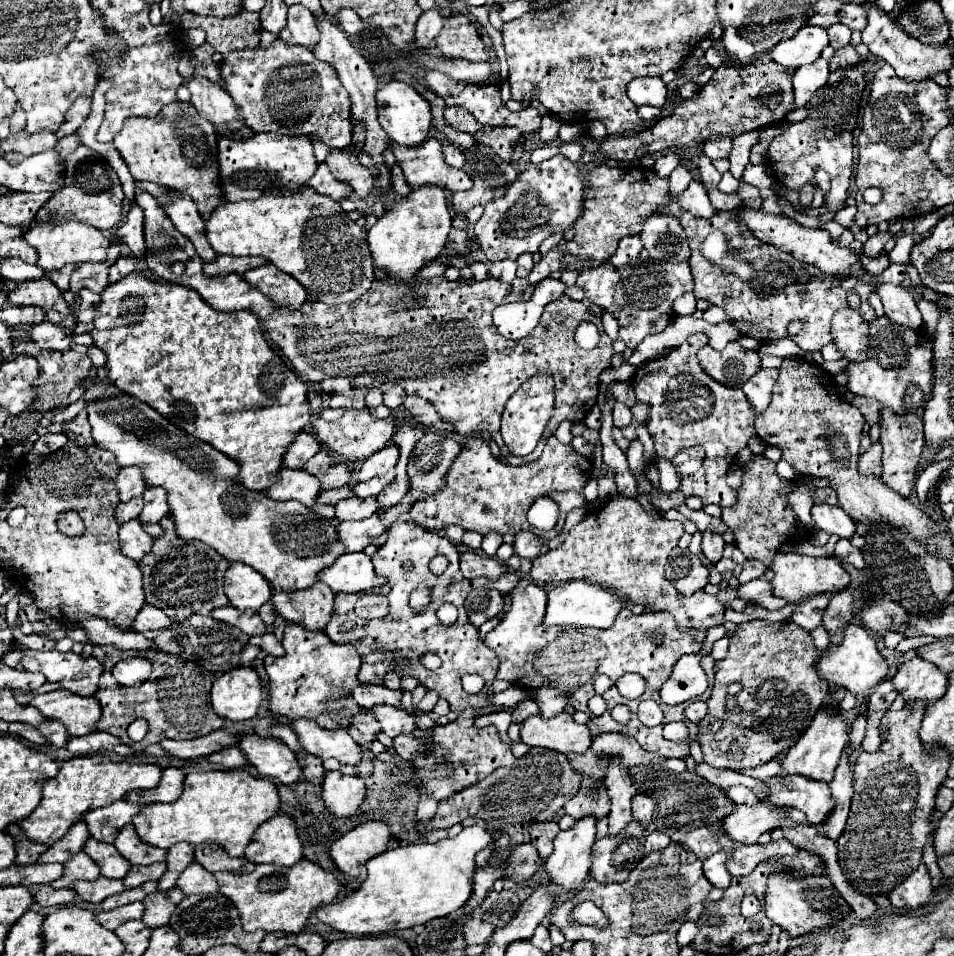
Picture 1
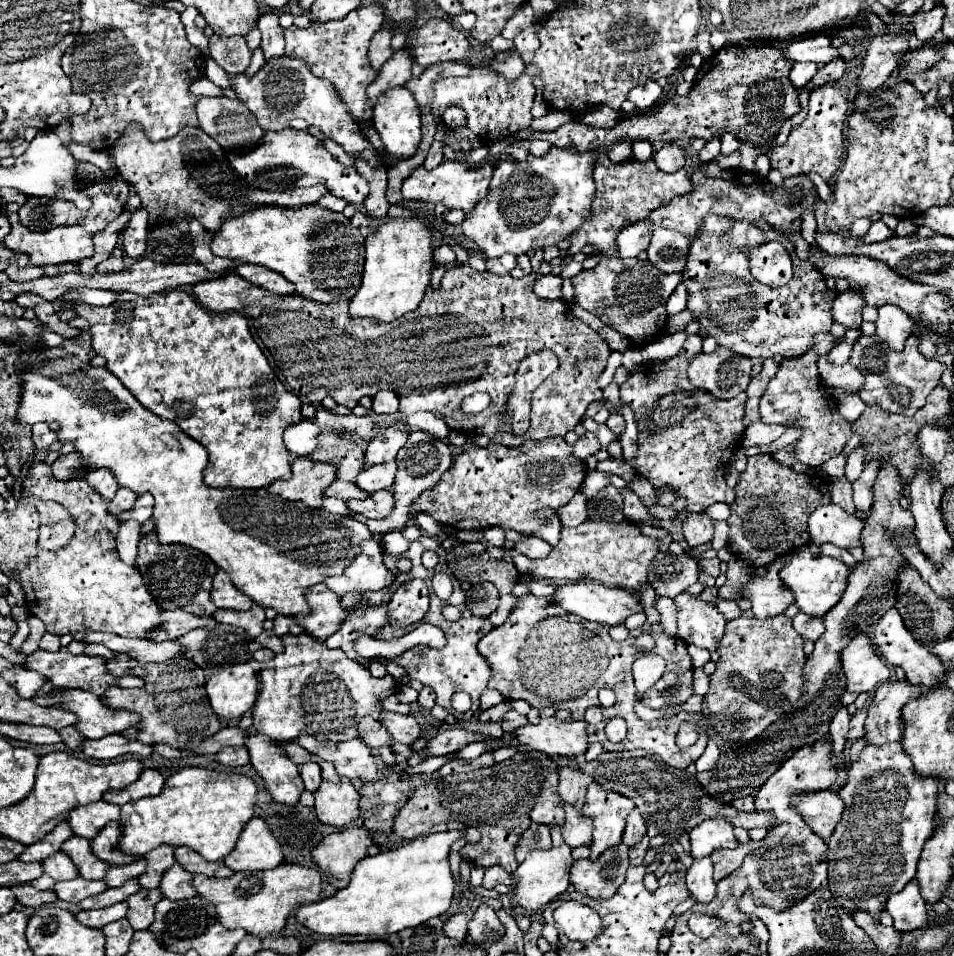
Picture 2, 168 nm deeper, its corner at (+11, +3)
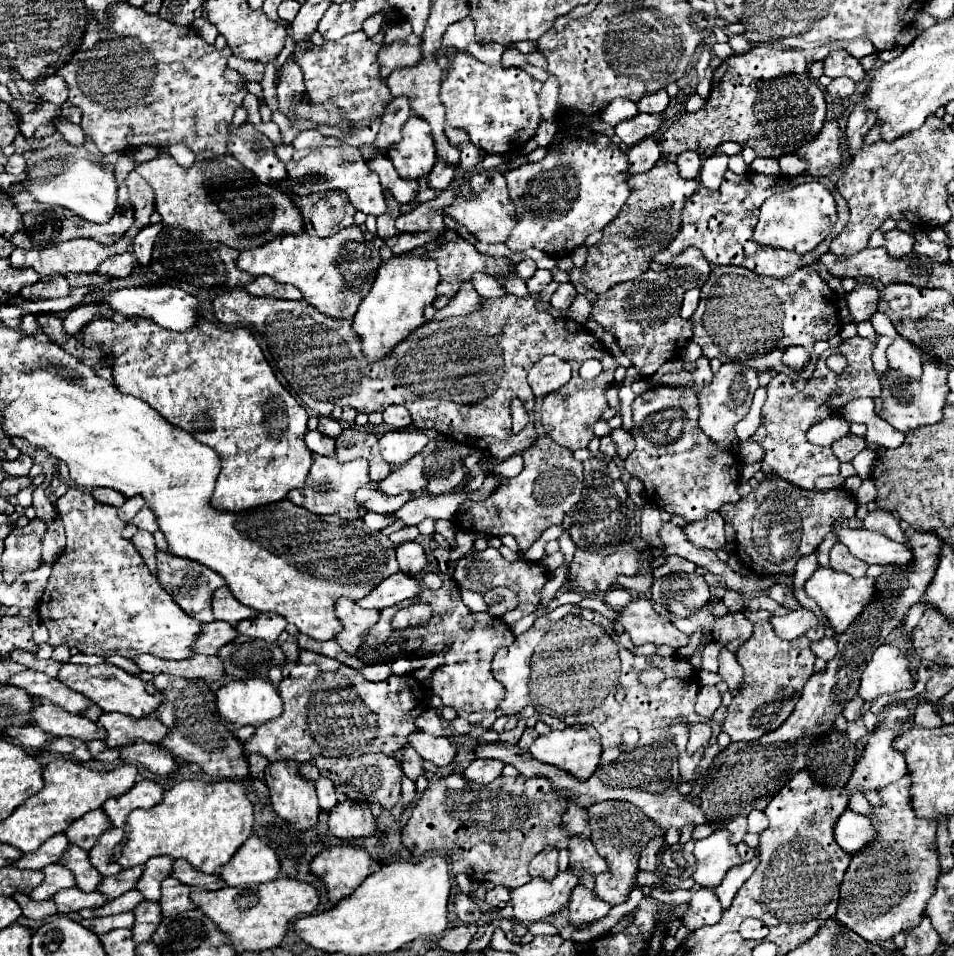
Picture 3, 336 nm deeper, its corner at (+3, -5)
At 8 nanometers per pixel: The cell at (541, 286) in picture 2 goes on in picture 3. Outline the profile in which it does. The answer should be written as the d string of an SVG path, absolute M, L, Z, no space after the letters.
M561 283L557 287L557 291L553 293L553 297L551 297L551 305L555 309L569 309L575 295L577 295L577 291L575 291L575 287L571 283Z

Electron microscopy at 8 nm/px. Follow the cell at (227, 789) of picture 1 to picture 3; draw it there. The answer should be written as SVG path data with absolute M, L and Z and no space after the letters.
M181 781L165 791L165 797L153 809L137 809L129 815L121 857L115 861L123 867L143 865L155 855L187 859L203 873L217 873L253 833L253 803L247 799L241 783L235 781Z

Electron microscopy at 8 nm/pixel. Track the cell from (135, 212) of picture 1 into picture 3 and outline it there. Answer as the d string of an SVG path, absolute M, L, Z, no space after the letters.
M157 223L157 225L147 225L147 227L143 227L139 233L137 233L137 237L133 239L133 253L135 253L135 257L137 257L137 261L141 263L141 265L149 265L149 261L151 261L151 251L153 251L153 241L155 241L155 237L159 235L159 231L161 231L161 223Z

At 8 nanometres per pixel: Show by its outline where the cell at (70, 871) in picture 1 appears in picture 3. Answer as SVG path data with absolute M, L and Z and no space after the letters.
M53 863L49 867L43 869L45 873L45 879L39 887L35 887L31 891L31 899L35 901L45 901L45 899L53 899L53 895L59 891L59 889L69 889L69 887L75 887L77 881L73 879L73 873L61 865L61 863Z

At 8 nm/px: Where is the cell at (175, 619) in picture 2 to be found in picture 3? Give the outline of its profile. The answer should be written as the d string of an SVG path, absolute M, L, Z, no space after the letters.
M211 621L201 625L201 635L197 635L193 643L193 651L203 655L217 655L217 649L233 641L235 637L237 637L237 631L233 625L225 621Z

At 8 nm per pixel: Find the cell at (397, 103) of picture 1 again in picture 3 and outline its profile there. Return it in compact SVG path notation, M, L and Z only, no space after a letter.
M411 115L403 125L403 139L389 147L387 157L405 179L417 179L429 173L435 165L435 143L429 123L417 115Z

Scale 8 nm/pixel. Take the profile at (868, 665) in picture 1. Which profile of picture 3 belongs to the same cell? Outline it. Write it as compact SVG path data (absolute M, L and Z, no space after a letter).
M881 645L873 653L861 675L859 697L863 701L873 701L879 695L897 693L903 689L913 689L913 671L911 659L893 645Z

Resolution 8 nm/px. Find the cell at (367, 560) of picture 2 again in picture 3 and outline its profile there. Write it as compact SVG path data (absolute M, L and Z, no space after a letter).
M395 573L387 579L383 579L365 599L357 599L359 607L365 609L385 609L385 607L393 607L399 605L407 599L413 599L421 593L419 583L405 573Z

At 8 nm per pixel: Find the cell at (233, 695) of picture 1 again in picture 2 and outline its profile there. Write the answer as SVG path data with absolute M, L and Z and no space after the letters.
M249 663L233 665L211 675L205 689L213 711L219 717L235 719L255 705L259 695L259 677Z

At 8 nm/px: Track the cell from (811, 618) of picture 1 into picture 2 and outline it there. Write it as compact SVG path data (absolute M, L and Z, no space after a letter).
M797 613L793 617L793 627L803 639L811 639L811 641L819 639L825 633L823 619L811 619L811 615L805 615L805 613Z

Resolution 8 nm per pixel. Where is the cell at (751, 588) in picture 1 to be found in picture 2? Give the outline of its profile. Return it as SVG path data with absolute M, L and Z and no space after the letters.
M777 561L769 567L765 577L753 577L751 583L745 585L745 597L753 603L751 611L757 619L783 615L785 609L793 605L793 593L779 577L781 567L783 563Z

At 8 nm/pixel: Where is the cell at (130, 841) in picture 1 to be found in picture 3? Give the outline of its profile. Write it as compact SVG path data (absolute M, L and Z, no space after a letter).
M117 827L109 829L99 837L95 847L89 851L89 859L91 859L93 867L105 877L117 875L123 871L123 867L119 867L119 863L115 863L115 859L113 859L113 849L119 845L121 839L123 839L123 829L117 829Z

